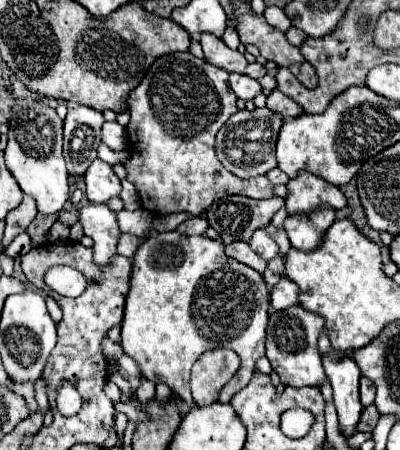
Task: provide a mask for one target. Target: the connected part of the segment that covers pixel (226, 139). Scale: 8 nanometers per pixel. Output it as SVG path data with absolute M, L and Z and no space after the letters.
M255 108L253 112L239 110L217 132L215 152L219 162L237 178L255 178L255 176L267 174L277 166L275 140L281 124L283 124L283 118L277 116L275 112L267 112L267 108Z

